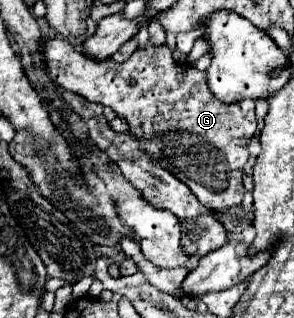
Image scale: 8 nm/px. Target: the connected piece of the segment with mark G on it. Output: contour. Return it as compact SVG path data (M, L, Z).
M48 39L42 45L42 57L46 75L58 87L74 91L86 97L88 101L108 105L120 117L124 117L130 125L130 133L140 137L140 145L148 149L162 167L166 167L180 181L184 181L204 207L216 213L224 213L242 203L242 171L248 161L248 141L252 139L258 125L252 99L244 99L234 105L218 101L206 85L206 71L200 71L192 65L176 63L172 51L166 45L154 47L152 43L148 43L146 47L138 47L126 63L116 63L114 59L94 61L90 57L84 57L76 47L72 47L64 39Z

